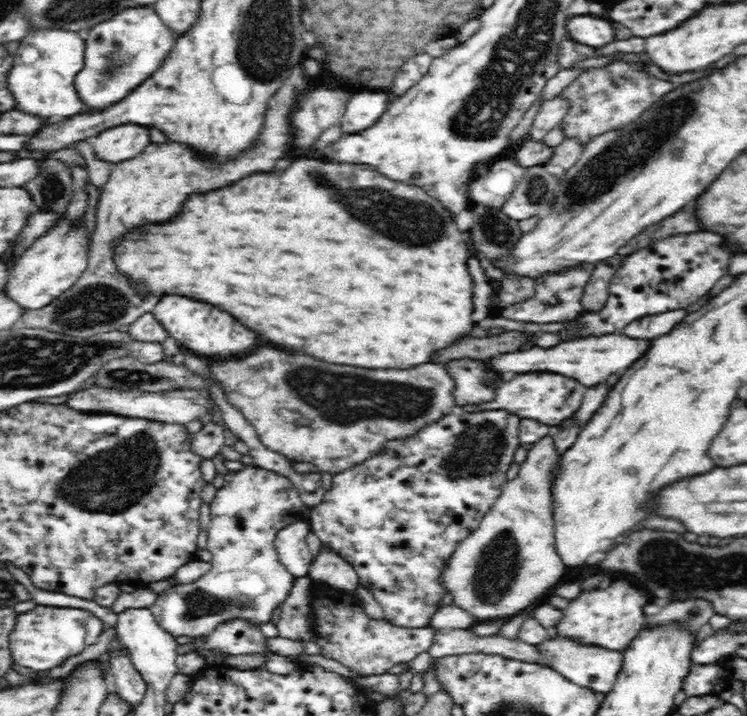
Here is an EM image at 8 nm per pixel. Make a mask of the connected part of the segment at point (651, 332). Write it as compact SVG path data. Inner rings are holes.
M674 310L674 312L664 312L664 314L648 315L646 318L634 320L634 324L624 327L624 334L628 334L630 338L656 338L662 336L666 332L670 332L676 324L682 322L682 310Z

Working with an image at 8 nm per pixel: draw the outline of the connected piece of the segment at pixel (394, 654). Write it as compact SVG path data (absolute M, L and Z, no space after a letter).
M313 582L309 591L310 633L320 656L340 662L352 674L386 674L392 666L410 661L430 648L430 627L405 628L384 618L376 619L364 609L363 601L355 591L339 590L324 582Z

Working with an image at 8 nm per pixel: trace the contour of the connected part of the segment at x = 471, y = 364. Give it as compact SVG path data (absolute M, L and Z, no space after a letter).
M464 359L464 362L454 362L452 368L455 380L455 400L459 405L470 403L479 403L485 400L490 400L493 396L494 388L484 388L482 383L484 378L478 378L478 372L483 372L480 362L476 359Z

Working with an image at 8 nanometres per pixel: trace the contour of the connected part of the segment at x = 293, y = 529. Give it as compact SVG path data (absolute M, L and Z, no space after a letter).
M296 521L278 530L275 547L283 566L294 577L307 576L311 566L312 552L306 543L306 536L311 531L308 521Z

